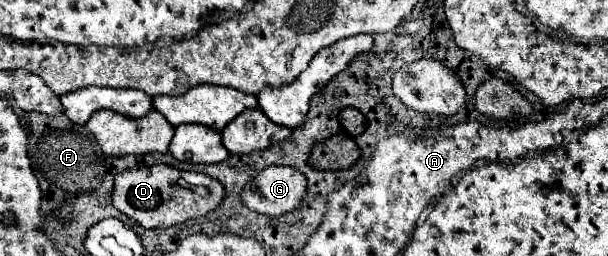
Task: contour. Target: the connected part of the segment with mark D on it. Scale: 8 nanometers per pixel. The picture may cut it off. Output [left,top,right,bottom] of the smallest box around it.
[113,165,225,229]

